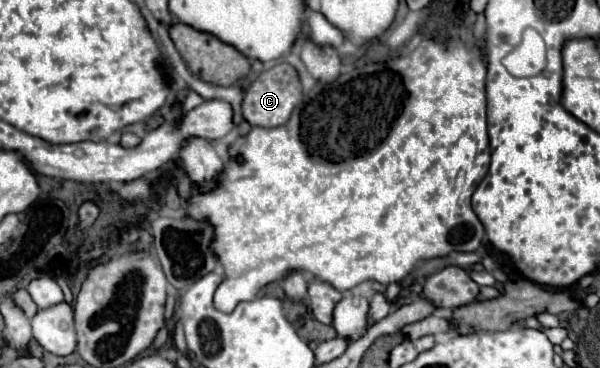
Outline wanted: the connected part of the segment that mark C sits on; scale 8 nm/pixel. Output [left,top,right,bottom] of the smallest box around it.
[242,63,302,127]

